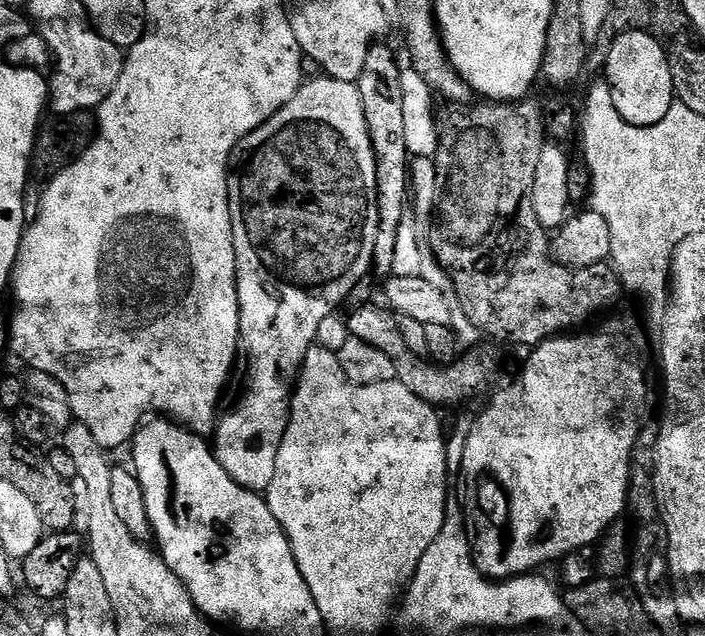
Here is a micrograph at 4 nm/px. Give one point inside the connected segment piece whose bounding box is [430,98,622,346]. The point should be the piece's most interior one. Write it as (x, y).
(485, 234)

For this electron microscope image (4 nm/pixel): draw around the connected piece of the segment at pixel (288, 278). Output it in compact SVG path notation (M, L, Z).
M323 74L317 75L317 80L301 83L300 88L294 94L294 98L290 98L290 102L286 102L286 106L282 110L275 112L273 116L266 121L262 126L258 126L258 130L254 130L246 138L240 140L238 145L230 157L230 171L228 173L228 197L230 198L230 222L234 230L234 254L236 255L236 289L238 290L238 302L240 303L240 342L242 345L243 355L248 355L248 389L244 392L244 397L240 400L240 405L237 406L233 412L228 412L224 417L219 420L215 425L216 428L216 444L214 440L214 451L218 462L222 466L222 470L226 470L226 474L230 474L230 478L234 478L236 484L241 484L243 488L251 488L253 492L263 493L265 490L273 487L276 479L276 463L278 462L278 450L282 446L282 438L284 431L288 425L288 414L292 411L292 394L294 391L291 383L287 384L284 380L289 382L295 381L299 377L300 370L304 366L304 360L308 357L308 352L317 343L316 335L320 332L320 327L328 320L328 315L351 294L356 288L356 283L363 278L367 272L372 268L372 255L374 254L374 238L378 234L378 194L376 193L376 159L374 158L374 150L370 142L370 134L366 126L366 114L362 110L362 98L360 91L356 88L355 84L350 82L342 82L341 80L333 80L331 76Z

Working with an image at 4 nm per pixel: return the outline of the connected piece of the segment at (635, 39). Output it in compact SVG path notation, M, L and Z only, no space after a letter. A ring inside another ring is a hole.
M627 32L611 41L606 83L612 88L614 106L627 124L652 128L671 110L674 103L672 71L668 52L657 37L645 32Z

